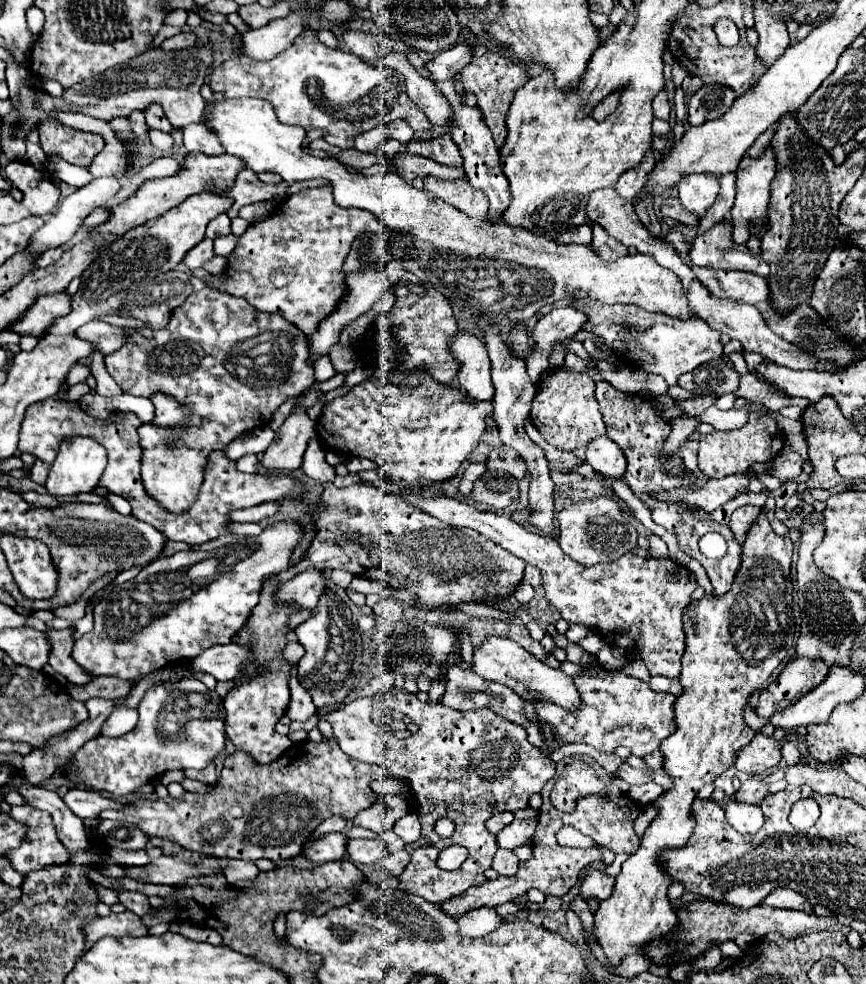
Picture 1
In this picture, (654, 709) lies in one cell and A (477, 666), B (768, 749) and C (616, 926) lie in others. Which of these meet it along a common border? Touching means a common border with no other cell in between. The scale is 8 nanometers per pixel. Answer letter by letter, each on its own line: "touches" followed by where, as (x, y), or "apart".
A: touches (560, 704)
B: apart
C: touches (674, 723)

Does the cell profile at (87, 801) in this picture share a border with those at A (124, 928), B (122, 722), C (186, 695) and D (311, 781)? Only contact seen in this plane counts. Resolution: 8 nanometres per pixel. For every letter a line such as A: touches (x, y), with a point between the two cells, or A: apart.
A: apart
B: apart
C: touches (102, 793)
D: touches (112, 809)

